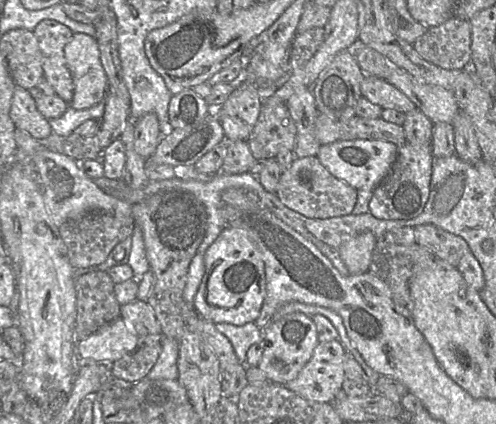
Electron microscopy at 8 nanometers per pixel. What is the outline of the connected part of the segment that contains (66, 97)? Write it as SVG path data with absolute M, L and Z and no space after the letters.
M44 19L32 32L41 52L44 78L55 94L69 104L73 98L74 84L66 64L64 47L70 41L72 31L57 21Z

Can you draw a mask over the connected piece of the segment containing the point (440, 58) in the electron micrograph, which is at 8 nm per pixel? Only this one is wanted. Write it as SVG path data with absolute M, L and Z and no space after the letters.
M452 16L419 37L413 48L423 59L440 68L467 69L471 61L470 21Z

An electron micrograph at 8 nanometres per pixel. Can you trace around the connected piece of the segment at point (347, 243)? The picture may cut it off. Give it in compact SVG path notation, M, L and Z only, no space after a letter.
M365 231L342 242L340 256L350 275L359 275L370 270L372 255L377 241L372 232Z

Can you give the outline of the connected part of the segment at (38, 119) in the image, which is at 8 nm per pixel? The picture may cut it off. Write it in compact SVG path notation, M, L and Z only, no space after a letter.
M21 87L14 89L9 116L15 128L35 139L45 139L53 134L49 121L38 111L34 98Z

